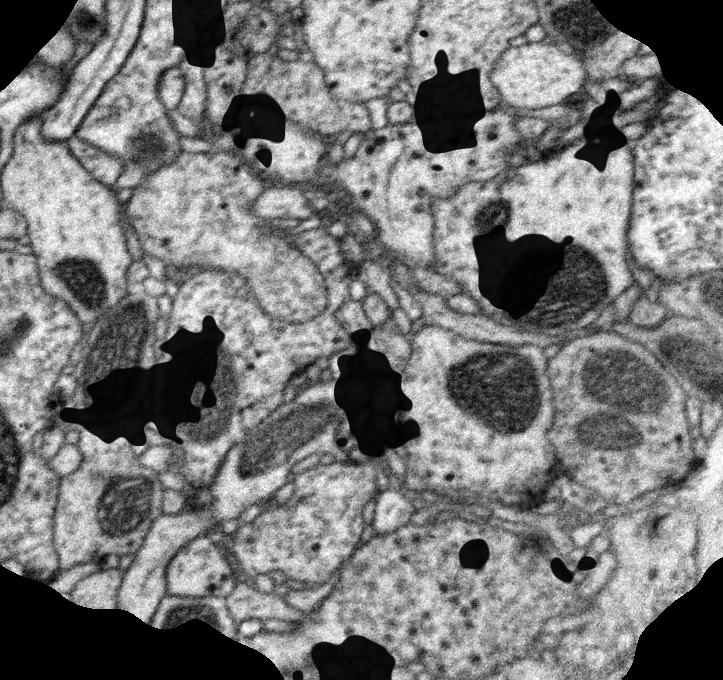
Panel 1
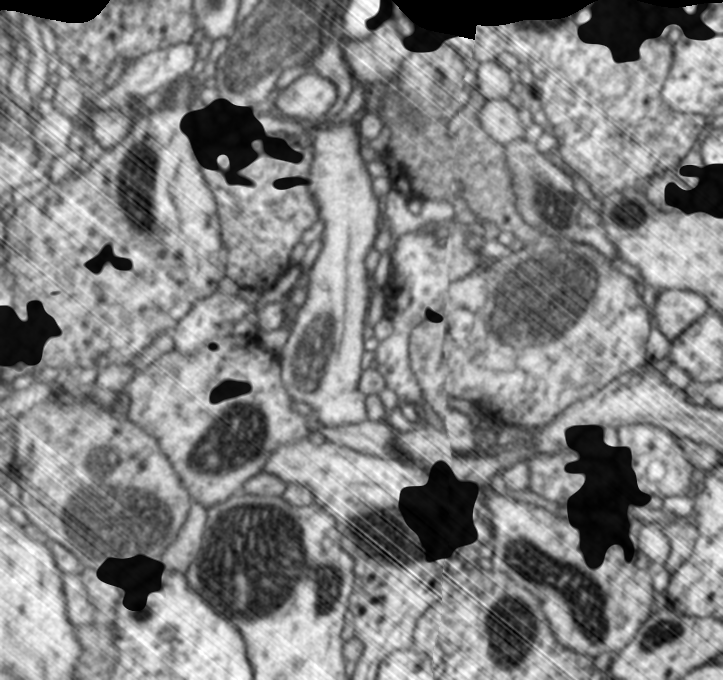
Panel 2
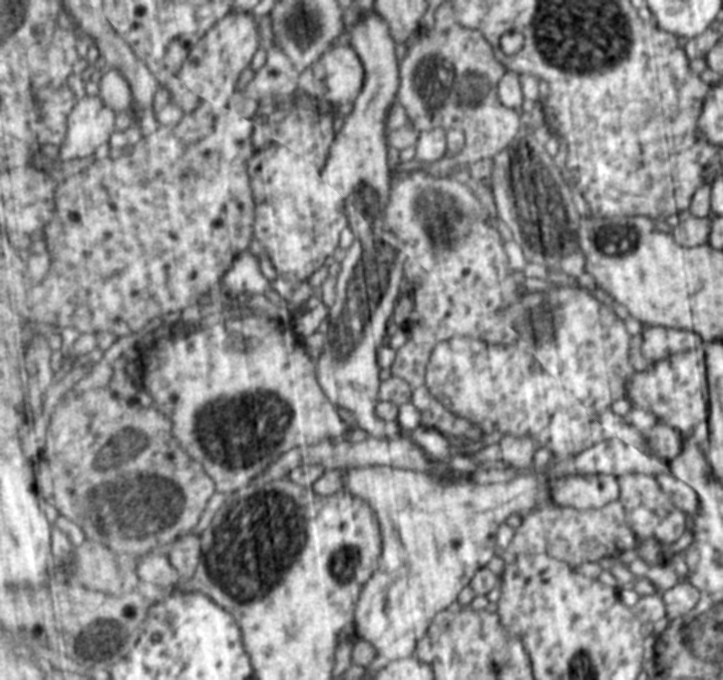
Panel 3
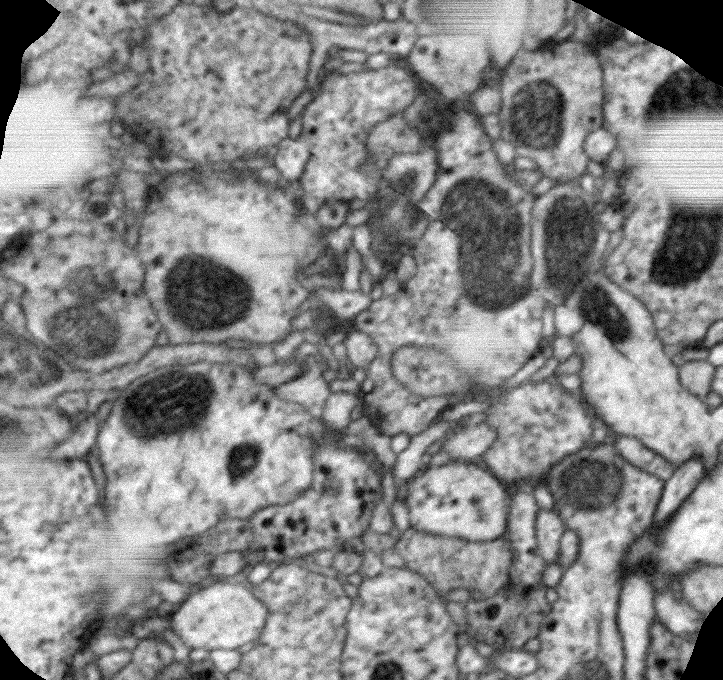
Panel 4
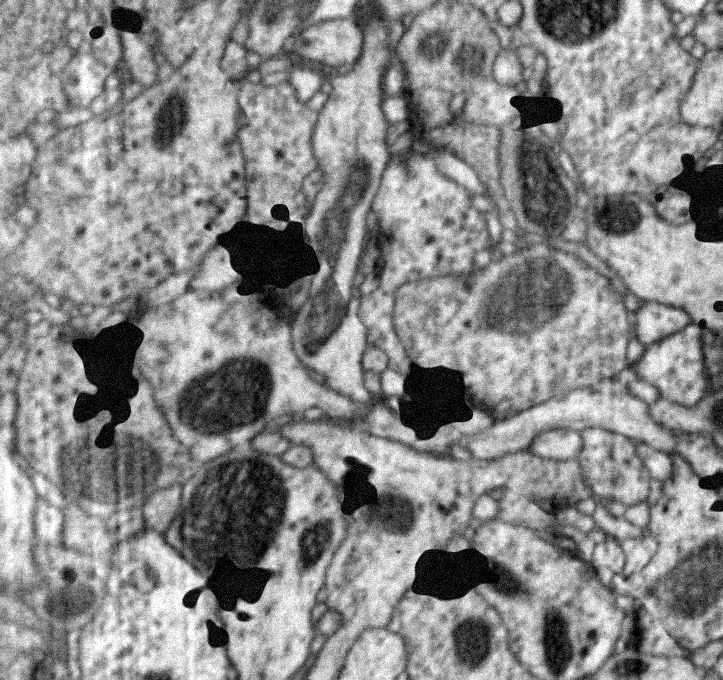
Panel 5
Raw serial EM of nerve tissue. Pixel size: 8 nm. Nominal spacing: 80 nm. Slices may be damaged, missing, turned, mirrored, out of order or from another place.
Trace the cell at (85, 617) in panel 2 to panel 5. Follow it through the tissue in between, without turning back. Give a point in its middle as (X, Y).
(50, 519)

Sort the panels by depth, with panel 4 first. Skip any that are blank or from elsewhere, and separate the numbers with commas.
4, 1, 3, 5, 2

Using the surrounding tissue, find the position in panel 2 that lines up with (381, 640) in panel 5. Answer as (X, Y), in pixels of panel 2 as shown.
(412, 662)

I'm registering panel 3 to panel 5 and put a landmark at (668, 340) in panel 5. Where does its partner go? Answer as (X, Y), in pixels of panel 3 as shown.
(681, 364)

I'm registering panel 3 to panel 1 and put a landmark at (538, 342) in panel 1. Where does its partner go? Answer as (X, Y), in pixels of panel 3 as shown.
(231, 487)

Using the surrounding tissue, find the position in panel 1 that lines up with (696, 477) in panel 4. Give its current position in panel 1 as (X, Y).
(44, 137)

